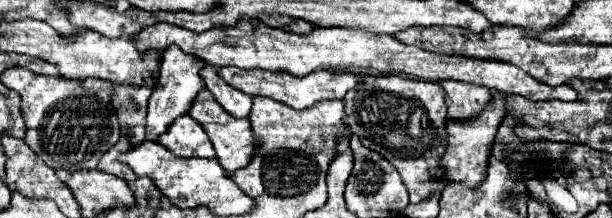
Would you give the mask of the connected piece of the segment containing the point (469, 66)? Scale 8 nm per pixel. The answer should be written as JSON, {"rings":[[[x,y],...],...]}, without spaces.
{"rings":[[[240,20],[234,28],[210,28],[202,34],[188,32],[174,24],[154,24],[144,28],[134,36],[140,50],[158,50],[160,52],[168,44],[178,44],[184,52],[198,56],[214,66],[238,66],[238,68],[262,68],[262,70],[282,70],[292,76],[306,76],[314,70],[376,70],[380,74],[406,74],[422,80],[460,80],[476,86],[486,86],[492,90],[500,90],[506,94],[518,94],[530,100],[578,100],[574,88],[562,84],[558,88],[550,88],[540,84],[532,76],[526,76],[514,64],[506,64],[500,60],[478,60],[464,56],[446,56],[446,54],[430,54],[418,46],[408,46],[396,40],[390,34],[370,34],[364,30],[344,30],[344,28],[316,28],[310,34],[290,34],[280,28],[268,28],[266,24],[258,24],[258,20]]]}

